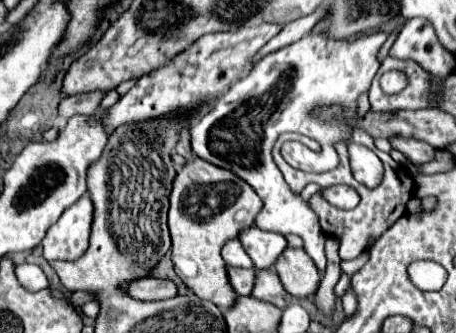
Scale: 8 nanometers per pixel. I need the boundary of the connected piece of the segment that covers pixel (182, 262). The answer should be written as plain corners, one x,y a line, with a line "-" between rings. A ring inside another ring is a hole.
195,157
183,165
181,173
175,175
169,203
169,231
173,239
171,259
175,273
199,299
207,299
221,309
229,309
237,295
227,279
221,247
227,243
227,239
237,239
243,229
253,227
257,213
263,209
263,201
251,189
251,185
243,183
231,171
219,169
-
205,207
209,207
209,215
213,217
199,219
193,215

